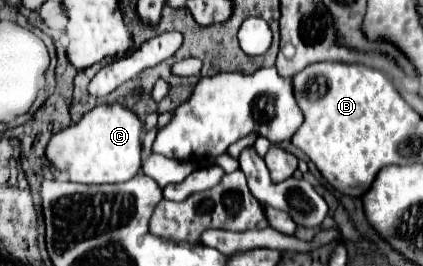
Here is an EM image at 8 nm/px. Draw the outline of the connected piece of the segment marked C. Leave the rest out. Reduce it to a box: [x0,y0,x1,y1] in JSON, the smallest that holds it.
[45,103,143,183]

